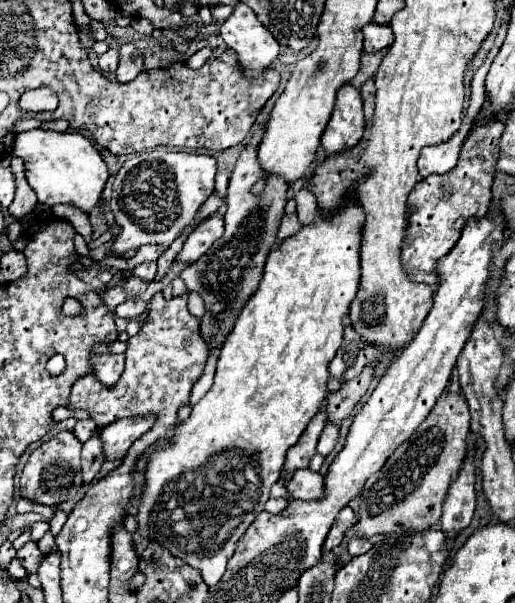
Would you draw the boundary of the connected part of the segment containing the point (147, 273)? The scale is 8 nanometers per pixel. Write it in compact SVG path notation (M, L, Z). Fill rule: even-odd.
M144 262L132 270L132 276L138 276L146 282L152 282L156 276L156 262Z

